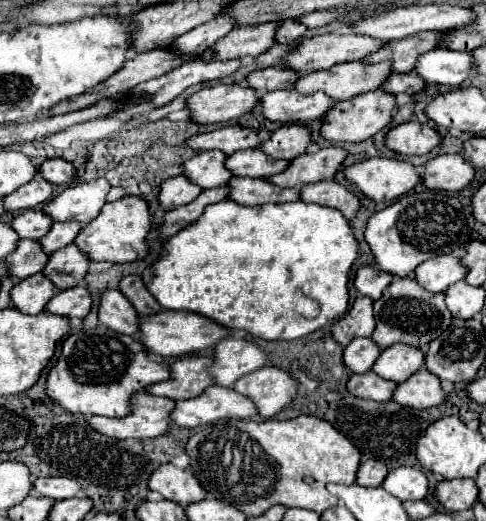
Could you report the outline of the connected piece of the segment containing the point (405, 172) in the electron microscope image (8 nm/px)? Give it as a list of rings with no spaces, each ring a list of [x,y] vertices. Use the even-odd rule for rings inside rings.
[[[362,159],[344,169],[344,177],[376,203],[398,199],[420,183],[418,171],[398,159]]]

